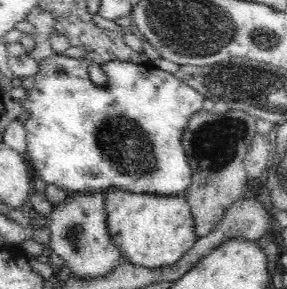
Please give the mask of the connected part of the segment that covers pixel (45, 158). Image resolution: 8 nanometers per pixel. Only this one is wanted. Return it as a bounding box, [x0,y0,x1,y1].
[20,53,206,195]

